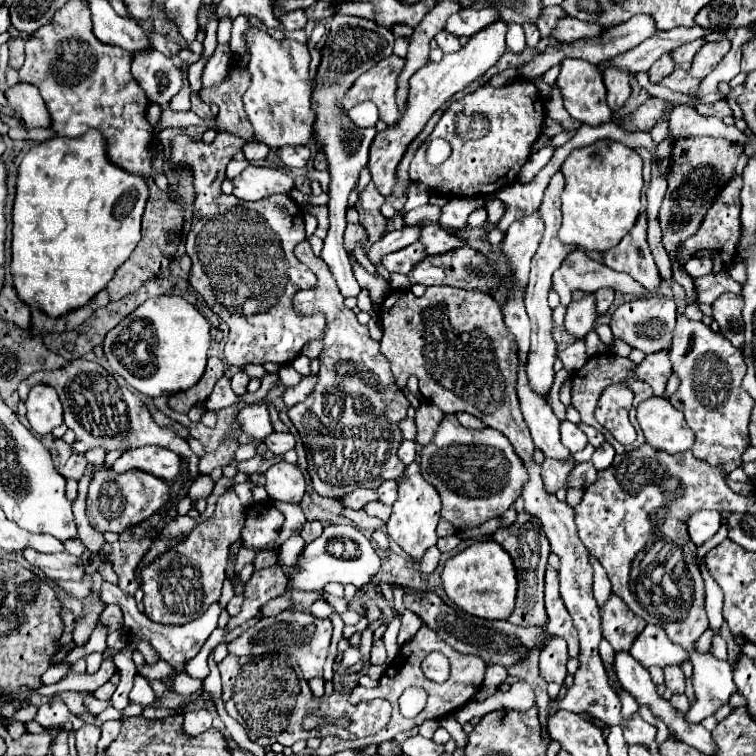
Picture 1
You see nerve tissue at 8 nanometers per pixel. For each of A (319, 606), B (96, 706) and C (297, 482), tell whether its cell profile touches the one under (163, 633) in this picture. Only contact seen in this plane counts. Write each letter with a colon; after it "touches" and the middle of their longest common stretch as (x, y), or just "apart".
A: apart
B: apart
C: apart

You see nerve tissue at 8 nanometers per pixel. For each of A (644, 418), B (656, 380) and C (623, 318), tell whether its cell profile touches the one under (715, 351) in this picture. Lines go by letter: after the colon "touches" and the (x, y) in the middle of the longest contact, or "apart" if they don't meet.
A: touches (684, 420)
B: touches (669, 360)
C: touches (672, 331)

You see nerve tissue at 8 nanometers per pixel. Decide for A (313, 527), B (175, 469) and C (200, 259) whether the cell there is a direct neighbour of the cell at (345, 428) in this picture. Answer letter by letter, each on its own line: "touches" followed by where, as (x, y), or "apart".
A: apart
B: apart
C: touches (307, 289)

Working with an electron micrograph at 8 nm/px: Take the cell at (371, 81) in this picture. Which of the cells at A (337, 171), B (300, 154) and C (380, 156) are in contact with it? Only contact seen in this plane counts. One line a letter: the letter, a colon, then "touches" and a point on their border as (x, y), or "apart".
A: touches (356, 79)
B: apart
C: touches (395, 122)

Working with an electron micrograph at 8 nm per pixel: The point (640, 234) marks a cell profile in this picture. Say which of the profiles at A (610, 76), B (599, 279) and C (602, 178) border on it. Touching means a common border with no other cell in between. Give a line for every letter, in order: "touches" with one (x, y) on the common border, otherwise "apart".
A: apart
B: touches (628, 274)
C: touches (624, 236)

